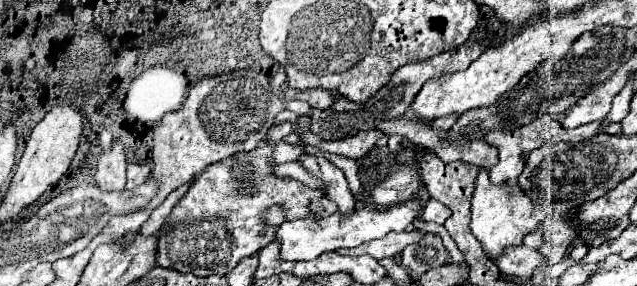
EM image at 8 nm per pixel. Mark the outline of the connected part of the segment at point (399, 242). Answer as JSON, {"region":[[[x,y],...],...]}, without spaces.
{"region":[[[402,231],[402,233],[388,233],[386,237],[382,239],[376,239],[376,241],[368,241],[368,243],[362,243],[358,247],[352,247],[352,249],[338,249],[340,255],[348,255],[348,257],[354,257],[354,255],[372,255],[376,259],[384,259],[384,257],[394,257],[398,253],[402,253],[402,249],[406,245],[410,245],[412,241],[418,241],[420,239],[420,231]]]}

